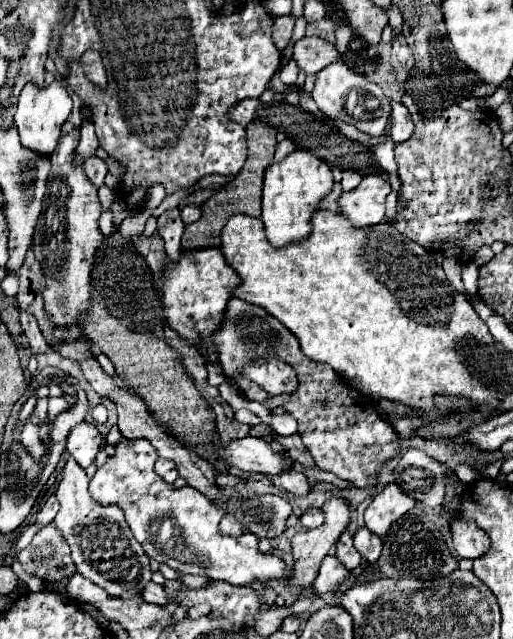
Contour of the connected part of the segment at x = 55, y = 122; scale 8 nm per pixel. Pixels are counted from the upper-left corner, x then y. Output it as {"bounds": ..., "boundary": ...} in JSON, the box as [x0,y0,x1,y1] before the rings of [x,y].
{"bounds":[16,80,72,158],"boundary":[[[54,80],[54,84],[44,88],[28,84],[20,94],[20,102],[16,110],[16,128],[22,146],[36,152],[38,156],[50,158],[58,146],[58,140],[62,136],[62,124],[66,122],[70,110],[72,110],[72,98],[62,80]]]}

